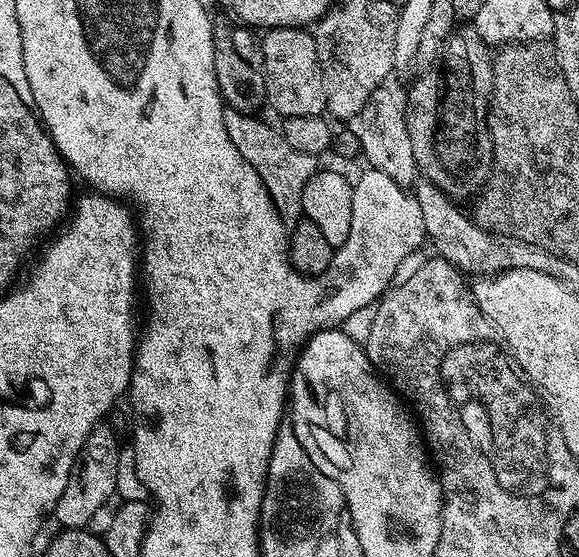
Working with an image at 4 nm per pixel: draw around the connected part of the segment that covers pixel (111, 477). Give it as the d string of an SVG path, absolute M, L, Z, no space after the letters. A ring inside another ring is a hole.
M100 421L92 427L82 450L75 459L75 464L68 475L66 489L58 500L52 513L60 526L65 528L82 528L90 524L94 514L109 500L116 490L120 452L118 438L107 421Z

